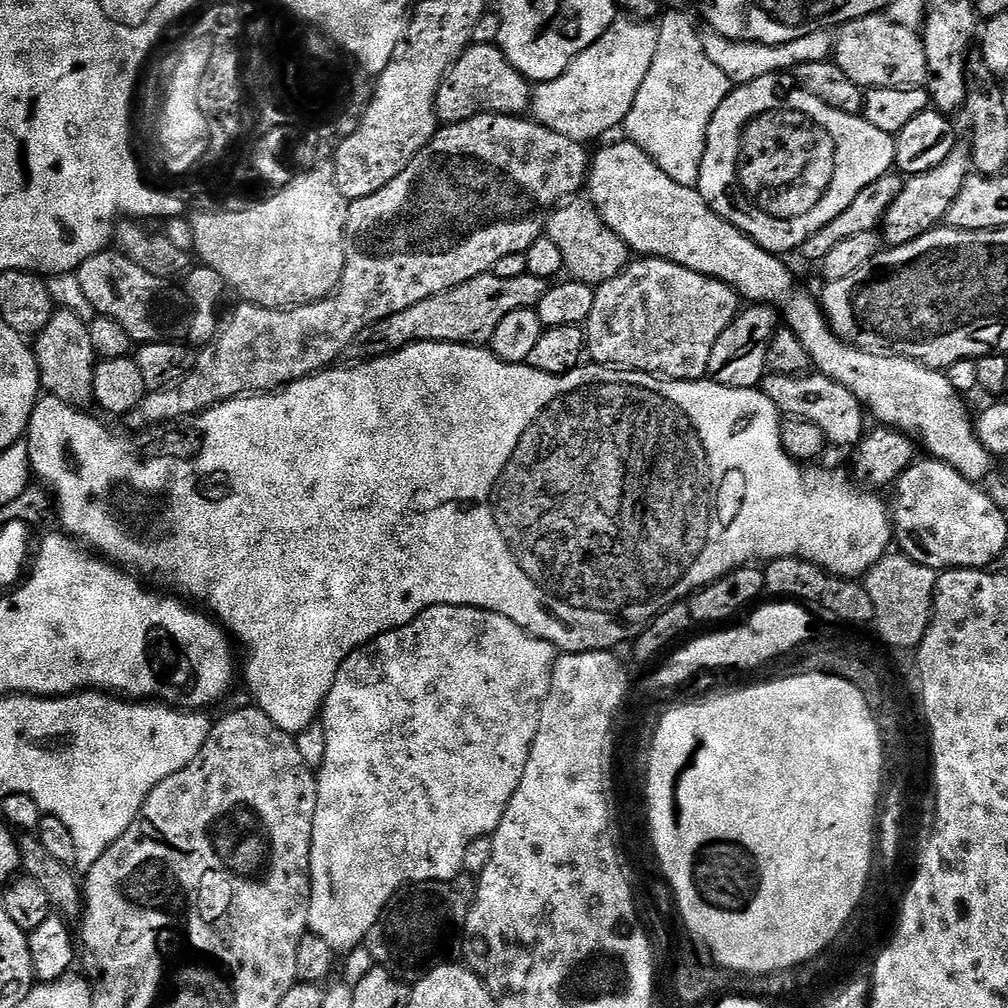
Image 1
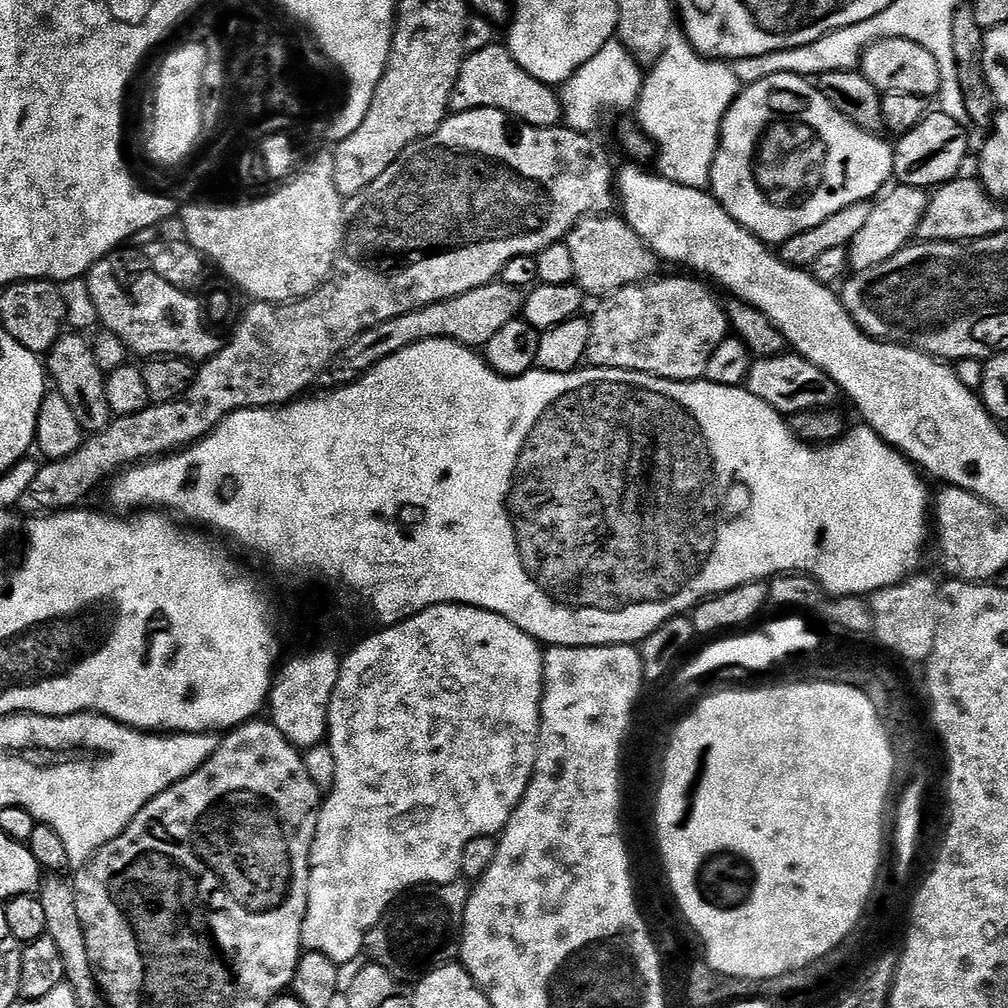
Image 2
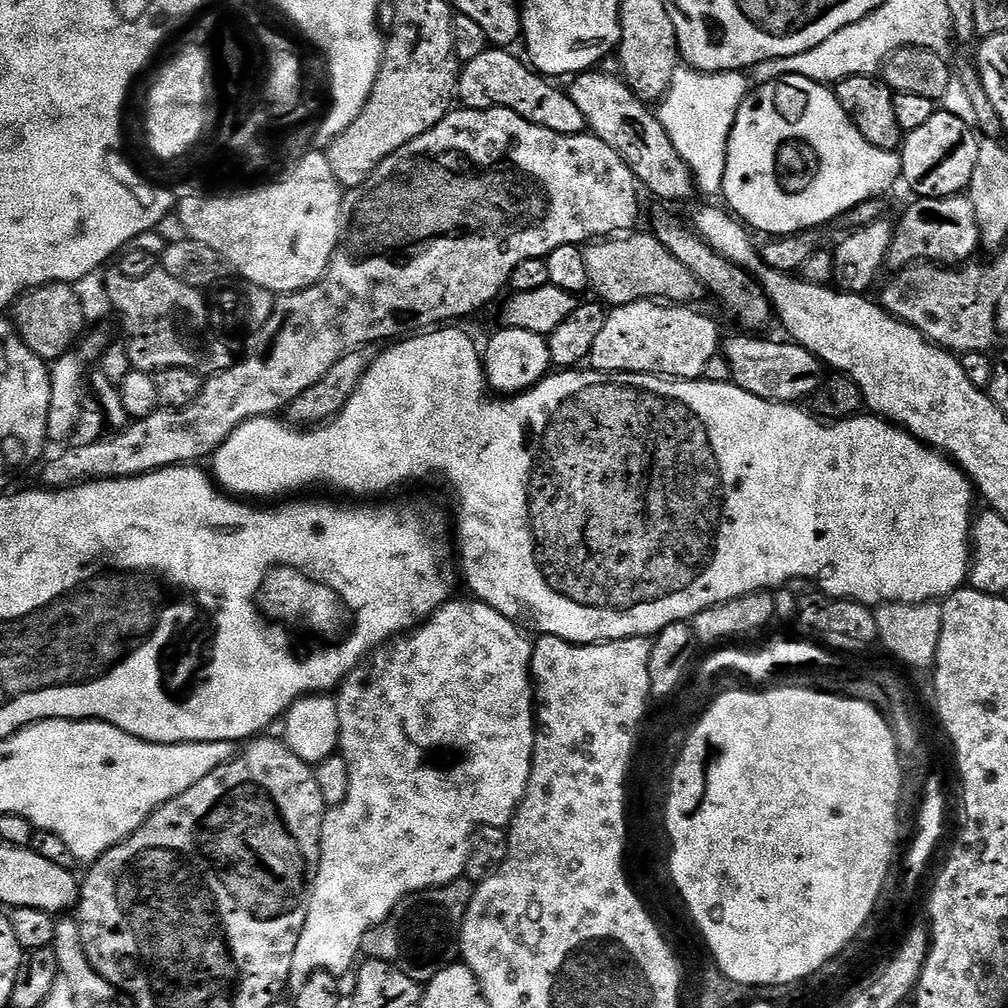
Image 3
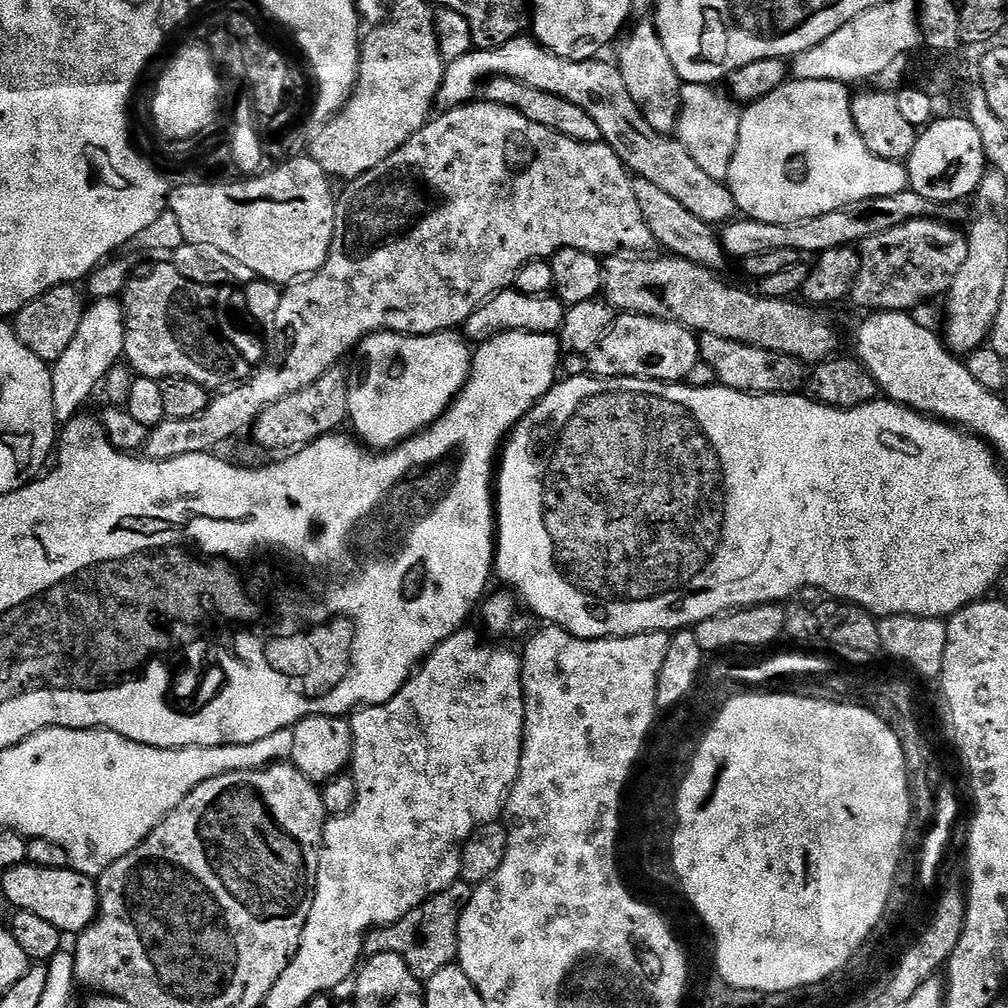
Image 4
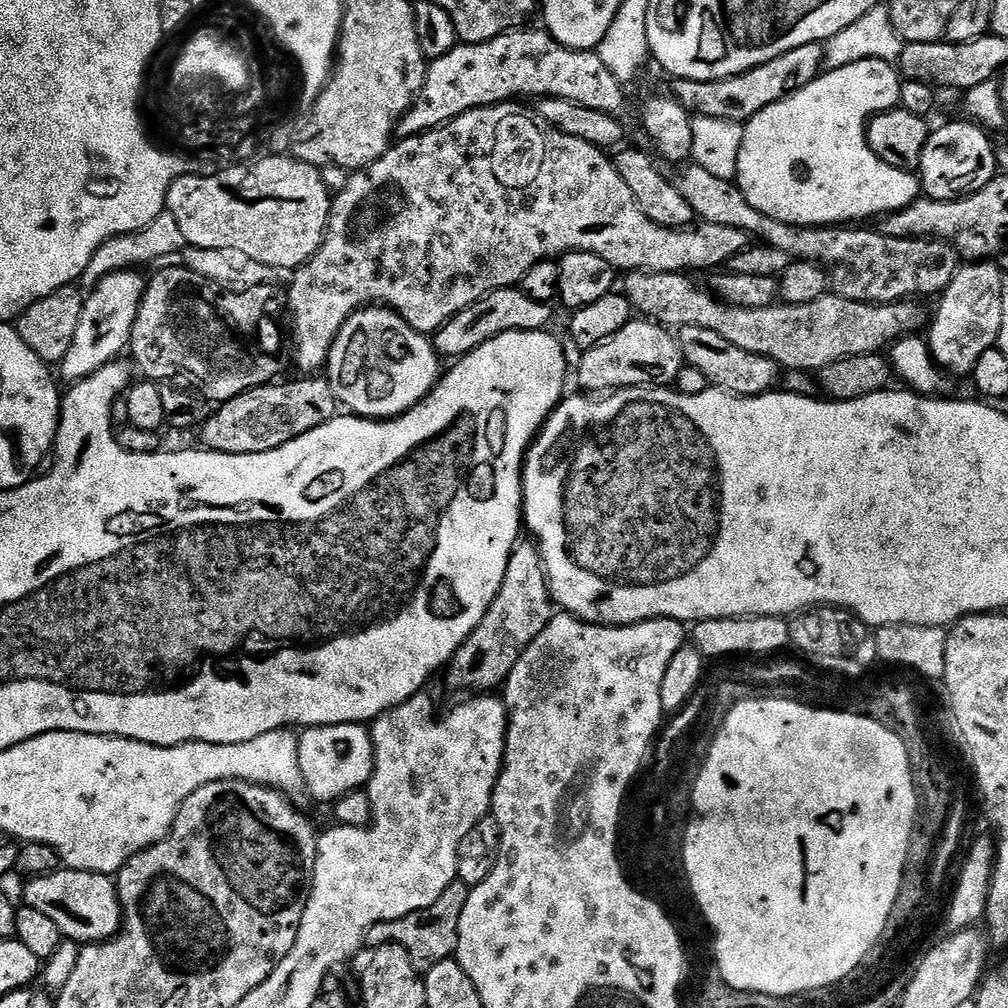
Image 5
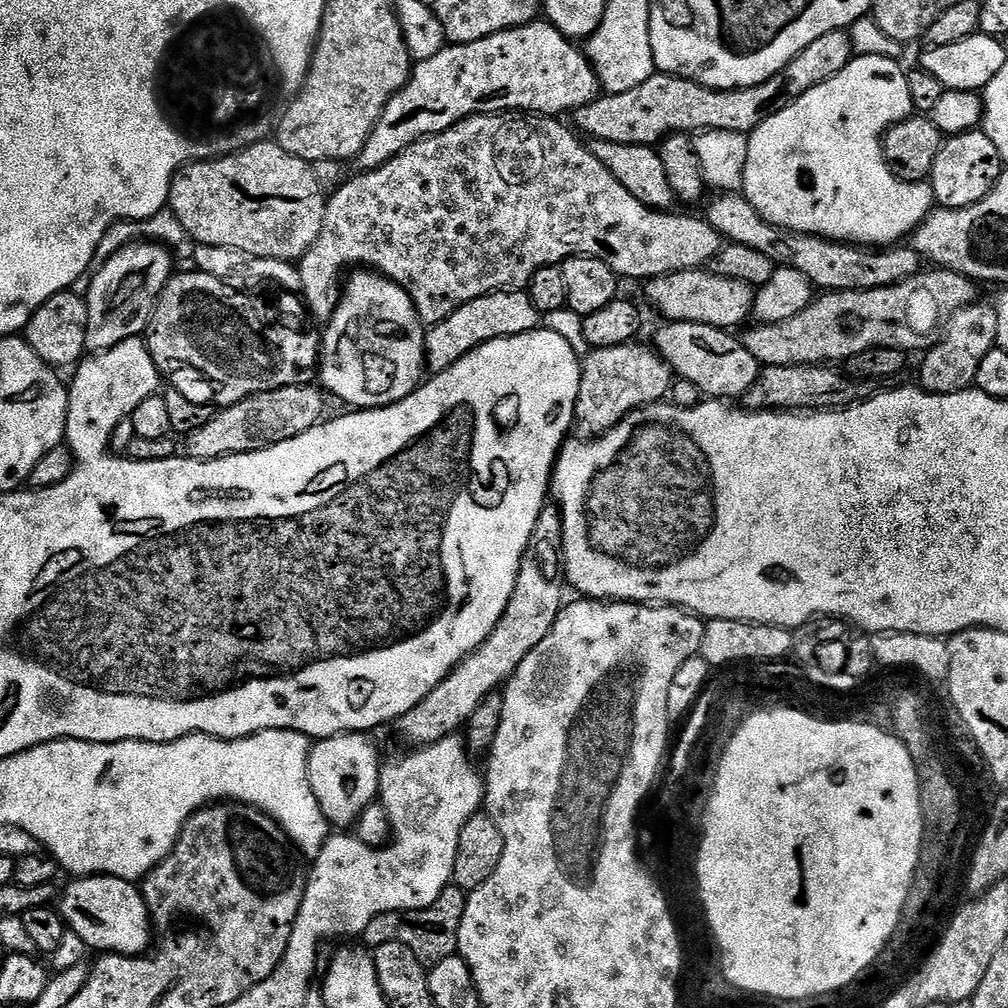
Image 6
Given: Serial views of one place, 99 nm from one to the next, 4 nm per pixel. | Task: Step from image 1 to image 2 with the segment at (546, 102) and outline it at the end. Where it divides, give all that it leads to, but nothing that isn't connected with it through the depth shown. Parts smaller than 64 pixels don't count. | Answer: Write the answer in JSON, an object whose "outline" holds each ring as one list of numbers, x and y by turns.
{"outline":[[597,58,586,62,565,81,561,89,561,104,564,108,565,123,577,132,591,133,597,126,604,110,616,108,633,109,639,103,643,88,643,71,631,58,624,60,604,60]]}

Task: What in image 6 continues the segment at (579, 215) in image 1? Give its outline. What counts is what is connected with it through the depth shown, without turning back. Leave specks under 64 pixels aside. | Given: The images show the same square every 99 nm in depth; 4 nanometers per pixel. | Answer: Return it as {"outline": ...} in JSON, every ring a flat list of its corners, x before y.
{"outline":[[933,267,894,286,824,292,817,295,802,314,790,318,790,322,753,323,743,333,742,342,762,366,824,366,836,362,832,360,846,362,852,356,875,348,893,348,908,354,911,348,927,349,953,314,968,304,977,303,976,288,977,285,960,272]]}

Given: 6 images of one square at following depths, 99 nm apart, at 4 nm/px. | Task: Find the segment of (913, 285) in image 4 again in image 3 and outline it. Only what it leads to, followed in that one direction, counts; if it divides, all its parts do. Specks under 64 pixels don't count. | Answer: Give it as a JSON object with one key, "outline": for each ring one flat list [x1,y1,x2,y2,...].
{"outline":[[967,195,943,196,942,198,913,199,913,204,904,212,900,224,895,225,887,267,892,270,907,268,917,262,931,262,941,266,959,266,969,263,981,247,978,218,974,214,974,206]]}

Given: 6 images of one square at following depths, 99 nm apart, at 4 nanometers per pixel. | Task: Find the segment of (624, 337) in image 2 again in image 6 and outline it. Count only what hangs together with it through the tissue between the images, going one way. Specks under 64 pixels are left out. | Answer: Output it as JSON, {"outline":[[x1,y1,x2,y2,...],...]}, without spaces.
{"outline":[[641,342,593,348,582,360,580,389,576,403,576,419,589,428,589,433,603,434,619,420,625,420,634,410,647,404,659,404,672,391,674,373,660,357,655,347,648,348]]}

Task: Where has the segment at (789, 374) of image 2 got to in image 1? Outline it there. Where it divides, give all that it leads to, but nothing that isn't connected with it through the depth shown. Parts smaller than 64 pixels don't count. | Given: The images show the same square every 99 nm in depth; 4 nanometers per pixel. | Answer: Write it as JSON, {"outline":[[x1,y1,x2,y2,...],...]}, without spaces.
{"outline":[[768,372,762,381,762,391,766,398,770,398,770,402,774,402,776,411,785,417,814,422,814,426,822,430,824,439,829,445,837,444,840,448,850,447,851,449,859,445,865,435,866,412,860,399,850,390,846,390,846,386,834,382,829,376,819,374,787,376,777,372]]}

